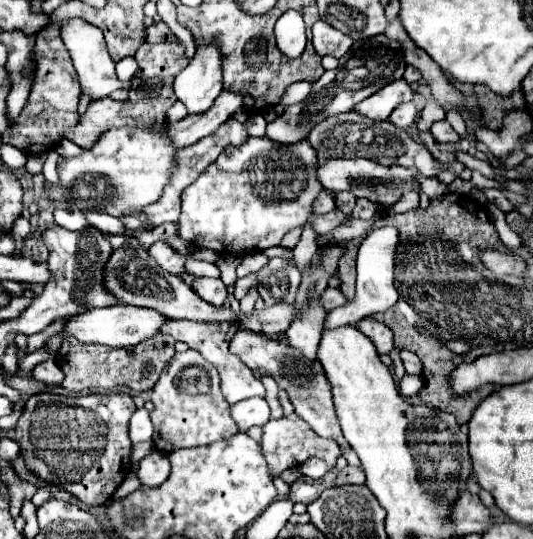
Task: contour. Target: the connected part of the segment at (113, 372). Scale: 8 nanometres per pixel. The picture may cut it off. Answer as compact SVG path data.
M157 333L149 341L126 348L111 349L101 347L101 345L83 345L79 341L67 341L67 343L63 343L63 347L59 351L59 365L65 373L61 387L67 391L73 391L73 393L81 393L81 391L87 391L93 387L113 389L119 385L125 385L137 393L153 389L165 363L175 353L173 345L175 345L175 339L169 335L161 335L161 333Z

